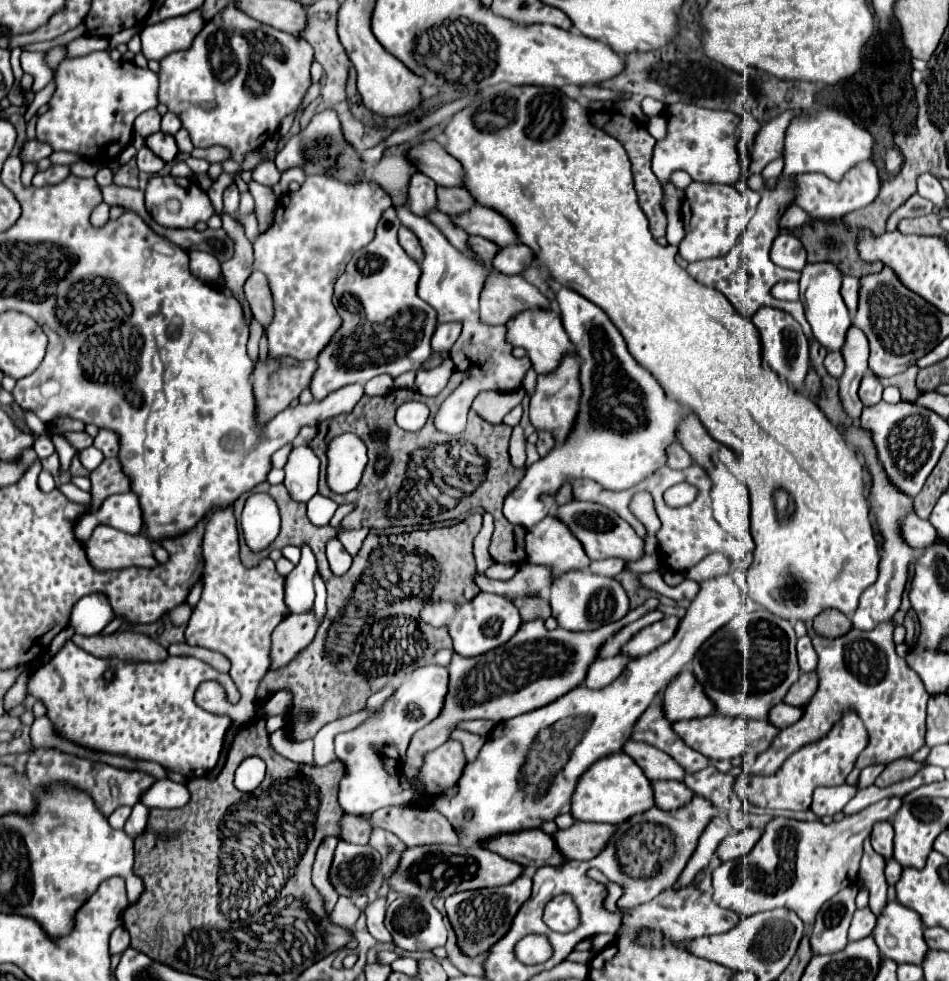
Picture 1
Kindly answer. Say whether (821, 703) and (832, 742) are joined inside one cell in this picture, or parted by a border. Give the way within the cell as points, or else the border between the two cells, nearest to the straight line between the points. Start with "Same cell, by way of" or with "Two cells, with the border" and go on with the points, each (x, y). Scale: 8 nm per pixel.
Two cells, with the border (805, 747), (824, 738), (834, 727), (834, 724), (842, 719), (844, 714), (847, 714), (849, 711), (852, 712)

